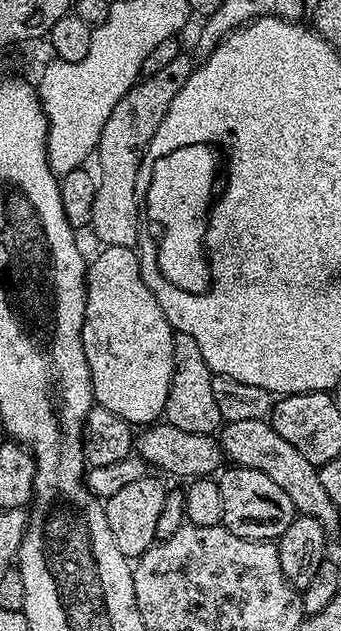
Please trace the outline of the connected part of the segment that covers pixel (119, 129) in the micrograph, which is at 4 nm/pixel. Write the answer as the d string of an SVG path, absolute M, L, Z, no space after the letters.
M180 55L173 59L173 63L161 67L157 75L149 75L136 81L133 88L121 99L121 103L113 107L113 115L109 115L105 131L101 131L97 150L98 185L89 226L104 246L138 246L139 217L141 221L139 168L144 168L149 143L153 135L157 135L157 127L161 127L161 119L165 119L165 111L169 111L169 103L173 103L177 91L181 91L192 68L193 61L190 61L187 55Z

